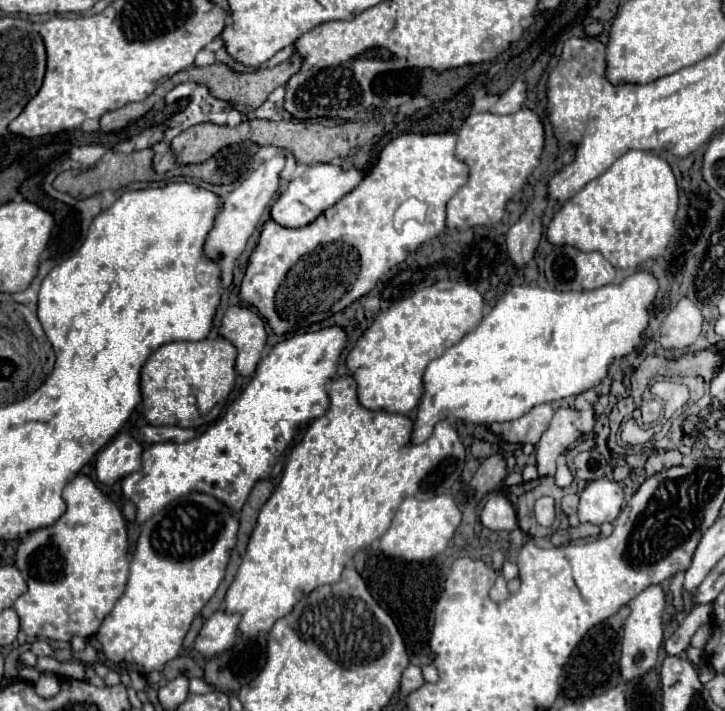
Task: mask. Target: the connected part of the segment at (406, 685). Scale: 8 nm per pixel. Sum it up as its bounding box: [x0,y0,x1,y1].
[400,665,424,695]

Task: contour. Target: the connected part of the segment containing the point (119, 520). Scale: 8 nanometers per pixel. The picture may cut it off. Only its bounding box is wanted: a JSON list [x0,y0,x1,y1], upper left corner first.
[14,475,128,641]

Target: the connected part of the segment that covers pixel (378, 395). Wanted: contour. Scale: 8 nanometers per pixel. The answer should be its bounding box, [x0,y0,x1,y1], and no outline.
[346,281,484,413]

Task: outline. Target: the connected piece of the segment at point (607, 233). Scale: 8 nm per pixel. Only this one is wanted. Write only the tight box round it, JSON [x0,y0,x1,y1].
[548,151,678,269]

